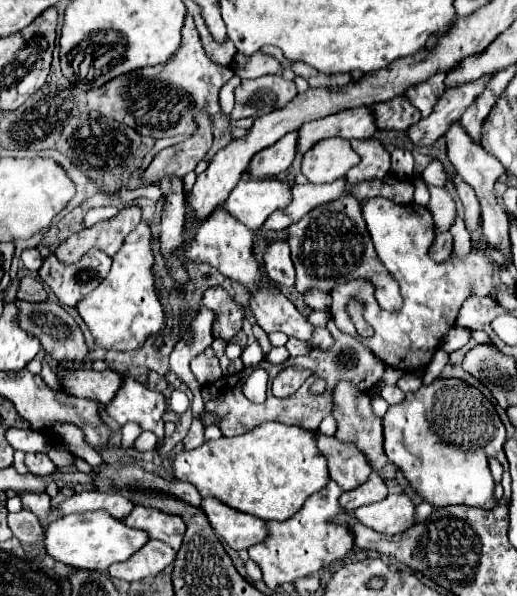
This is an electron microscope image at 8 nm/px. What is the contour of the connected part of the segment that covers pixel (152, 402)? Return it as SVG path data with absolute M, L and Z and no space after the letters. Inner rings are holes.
M121 375L121 389L113 397L111 403L107 403L107 413L117 423L135 421L143 429L153 431L163 441L163 419L161 415L167 409L167 401L161 393L147 389L143 383L135 381L133 377Z

